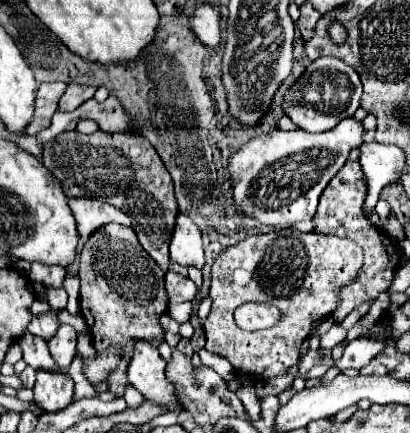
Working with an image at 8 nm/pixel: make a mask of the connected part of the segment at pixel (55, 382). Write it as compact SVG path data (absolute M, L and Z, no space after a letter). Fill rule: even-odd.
M38 371L34 385L34 403L46 413L56 413L72 403L74 381L64 373Z

